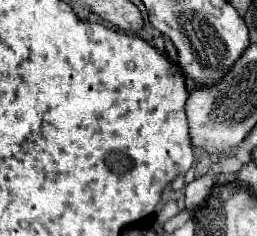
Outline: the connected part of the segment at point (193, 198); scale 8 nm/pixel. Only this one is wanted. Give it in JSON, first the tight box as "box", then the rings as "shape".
{"box":[184,173,218,211],"shape":[[[206,173],[198,179],[194,179],[190,185],[186,185],[186,191],[184,191],[184,197],[186,197],[186,211],[192,211],[198,203],[204,201],[204,197],[208,195],[210,187],[214,185],[214,179],[218,175],[216,173]]]}

